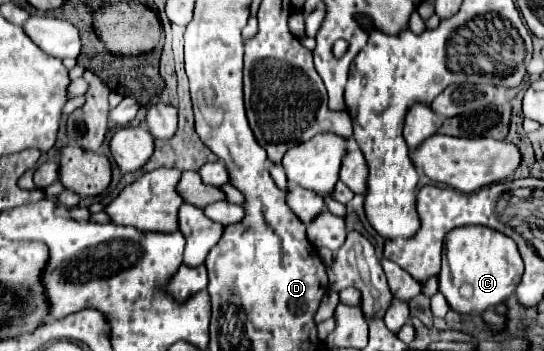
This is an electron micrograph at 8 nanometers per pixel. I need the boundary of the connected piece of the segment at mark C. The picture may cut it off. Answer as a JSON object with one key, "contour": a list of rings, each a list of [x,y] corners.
{"contour":[[[486,226],[454,228],[446,236],[446,254],[442,253],[439,291],[458,314],[482,314],[486,308],[506,302],[520,284],[524,272],[516,242]]]}

